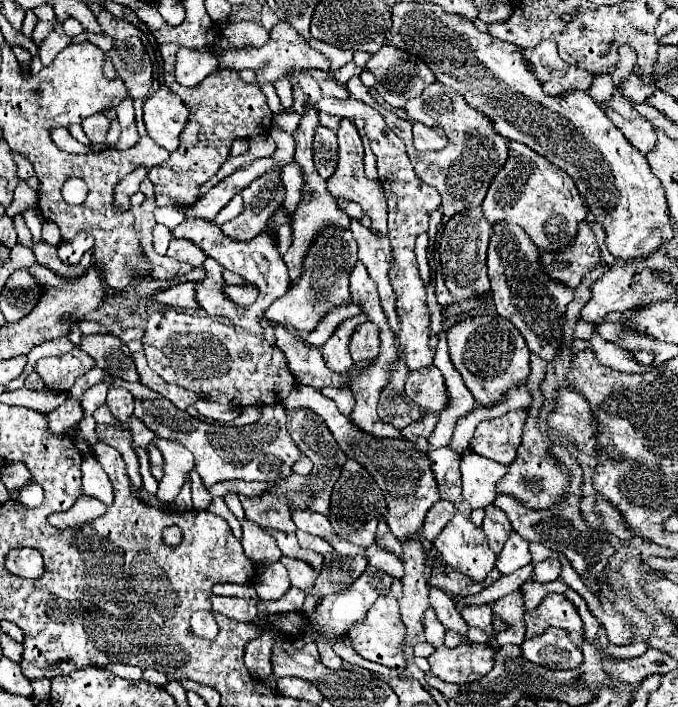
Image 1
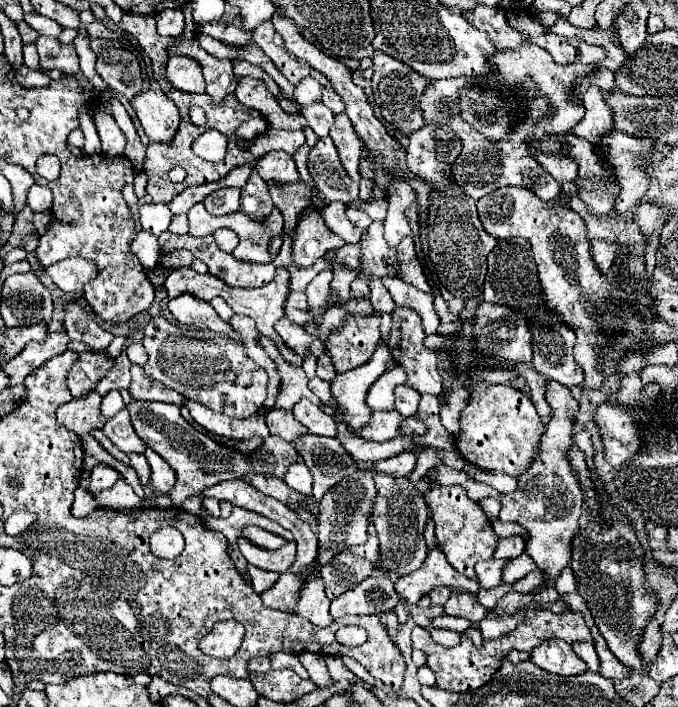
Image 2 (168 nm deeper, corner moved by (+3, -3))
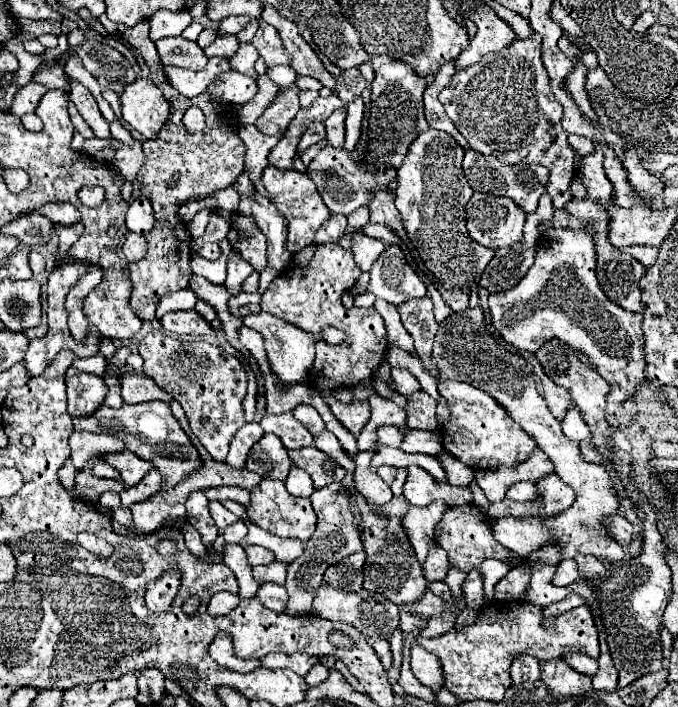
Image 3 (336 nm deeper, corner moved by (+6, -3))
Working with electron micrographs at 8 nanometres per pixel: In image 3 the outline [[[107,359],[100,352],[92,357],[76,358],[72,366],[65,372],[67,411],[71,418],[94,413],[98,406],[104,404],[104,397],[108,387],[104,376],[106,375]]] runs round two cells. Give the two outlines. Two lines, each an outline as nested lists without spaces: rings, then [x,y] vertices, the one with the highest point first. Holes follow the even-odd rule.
[[[100,352],[92,357],[87,358],[76,358],[73,360],[72,366],[79,371],[84,371],[84,373],[93,373],[94,375],[105,376],[107,359]]]
[[[73,366],[65,372],[67,411],[71,418],[94,413],[104,404],[108,387],[104,376],[84,373]]]

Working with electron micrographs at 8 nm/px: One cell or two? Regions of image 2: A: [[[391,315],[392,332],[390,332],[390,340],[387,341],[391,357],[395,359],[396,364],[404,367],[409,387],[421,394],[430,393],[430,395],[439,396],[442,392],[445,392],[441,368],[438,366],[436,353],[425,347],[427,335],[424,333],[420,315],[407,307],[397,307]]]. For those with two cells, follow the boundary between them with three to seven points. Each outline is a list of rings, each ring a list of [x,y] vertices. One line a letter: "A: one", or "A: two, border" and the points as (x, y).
A: one

